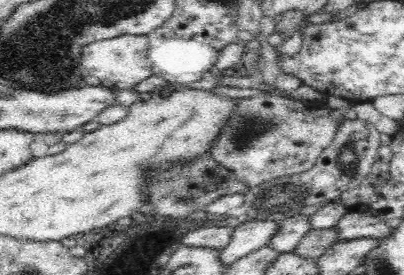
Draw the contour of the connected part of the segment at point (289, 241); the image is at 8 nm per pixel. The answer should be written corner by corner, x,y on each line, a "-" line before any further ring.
298,214
290,218
286,217
280,220
278,232
270,238
268,247
278,253
294,252
298,242
312,230
310,227
310,217

